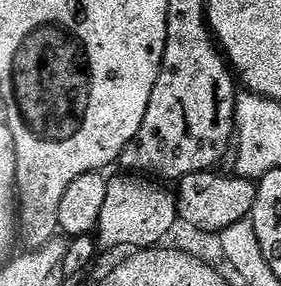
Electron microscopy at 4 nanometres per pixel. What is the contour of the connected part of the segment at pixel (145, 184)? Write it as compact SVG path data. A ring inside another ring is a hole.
M121 173L119 177L111 177L108 180L105 202L101 209L101 219L98 220L97 241L103 248L115 249L117 247L129 247L128 249L154 248L164 242L171 227L179 220L178 200L171 192L167 193L160 182L156 180L136 175Z

